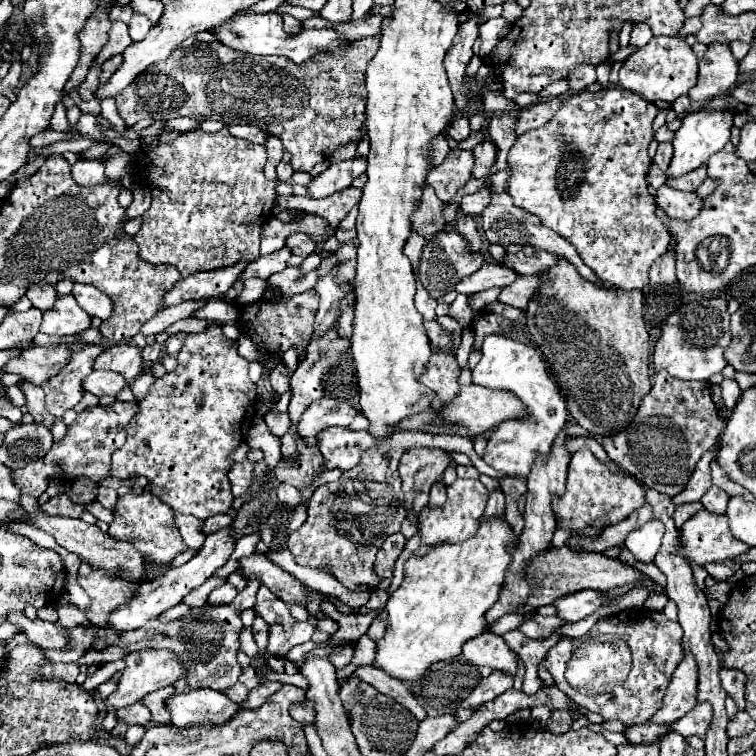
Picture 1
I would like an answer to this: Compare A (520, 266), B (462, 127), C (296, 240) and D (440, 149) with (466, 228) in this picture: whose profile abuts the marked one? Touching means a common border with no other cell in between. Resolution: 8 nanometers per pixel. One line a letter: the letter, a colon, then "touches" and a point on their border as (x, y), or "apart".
A: apart
B: apart
C: apart
D: apart

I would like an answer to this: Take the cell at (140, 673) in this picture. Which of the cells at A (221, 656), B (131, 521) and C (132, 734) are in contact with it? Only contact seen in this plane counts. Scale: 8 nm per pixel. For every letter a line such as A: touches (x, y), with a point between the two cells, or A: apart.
A: touches (172, 653)
B: apart
C: apart

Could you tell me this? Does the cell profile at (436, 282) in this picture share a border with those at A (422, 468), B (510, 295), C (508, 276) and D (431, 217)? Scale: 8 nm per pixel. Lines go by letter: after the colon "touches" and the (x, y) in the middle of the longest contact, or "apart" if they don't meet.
A: apart
B: apart
C: touches (468, 275)
D: touches (435, 233)

